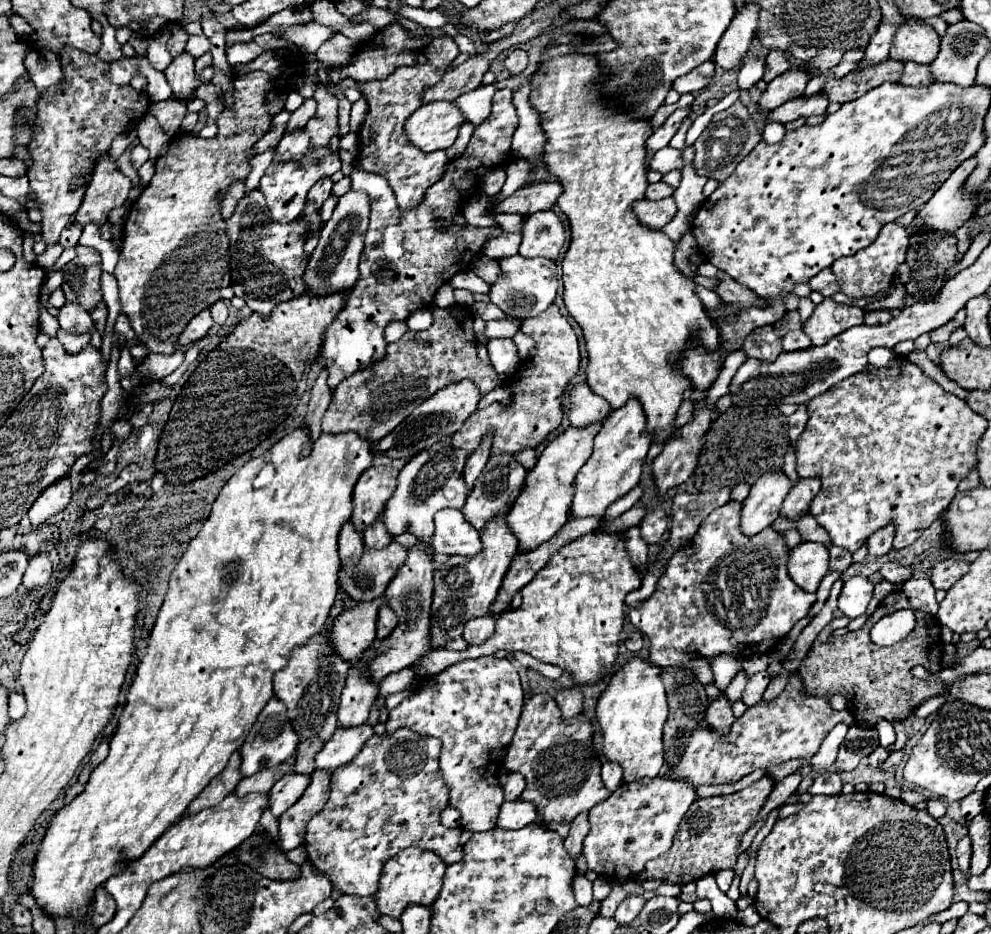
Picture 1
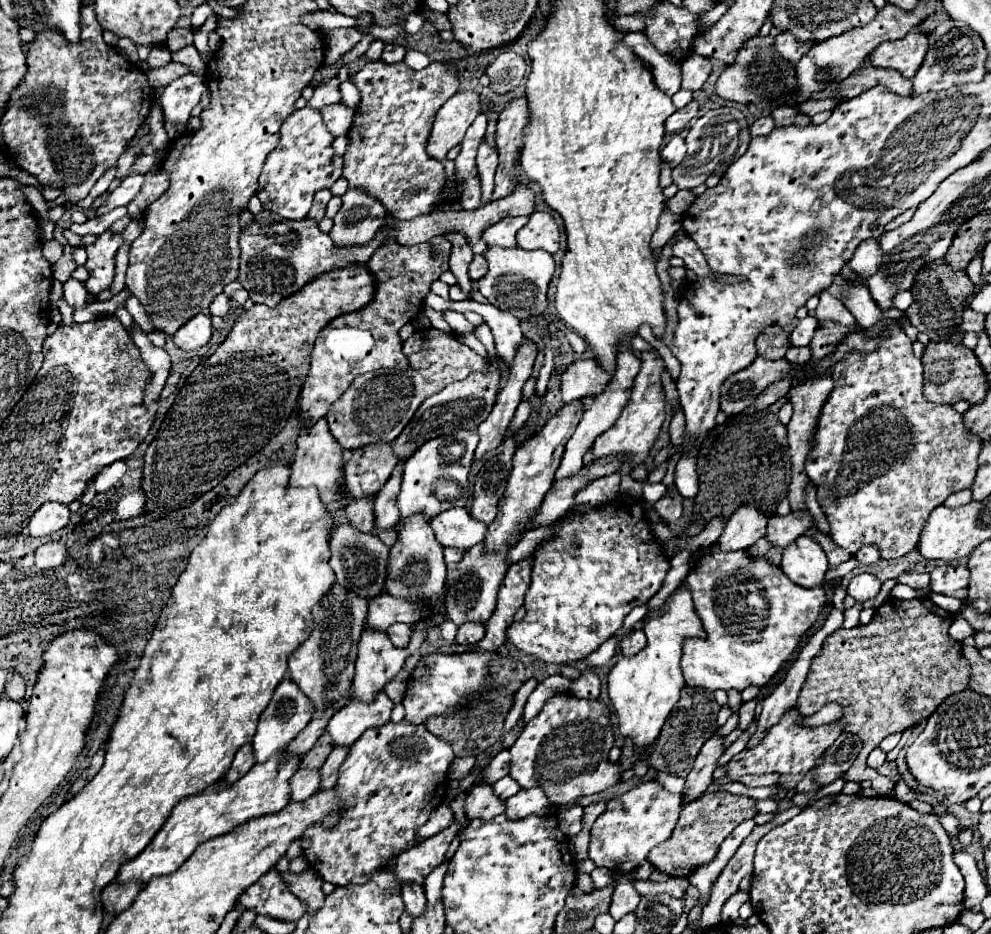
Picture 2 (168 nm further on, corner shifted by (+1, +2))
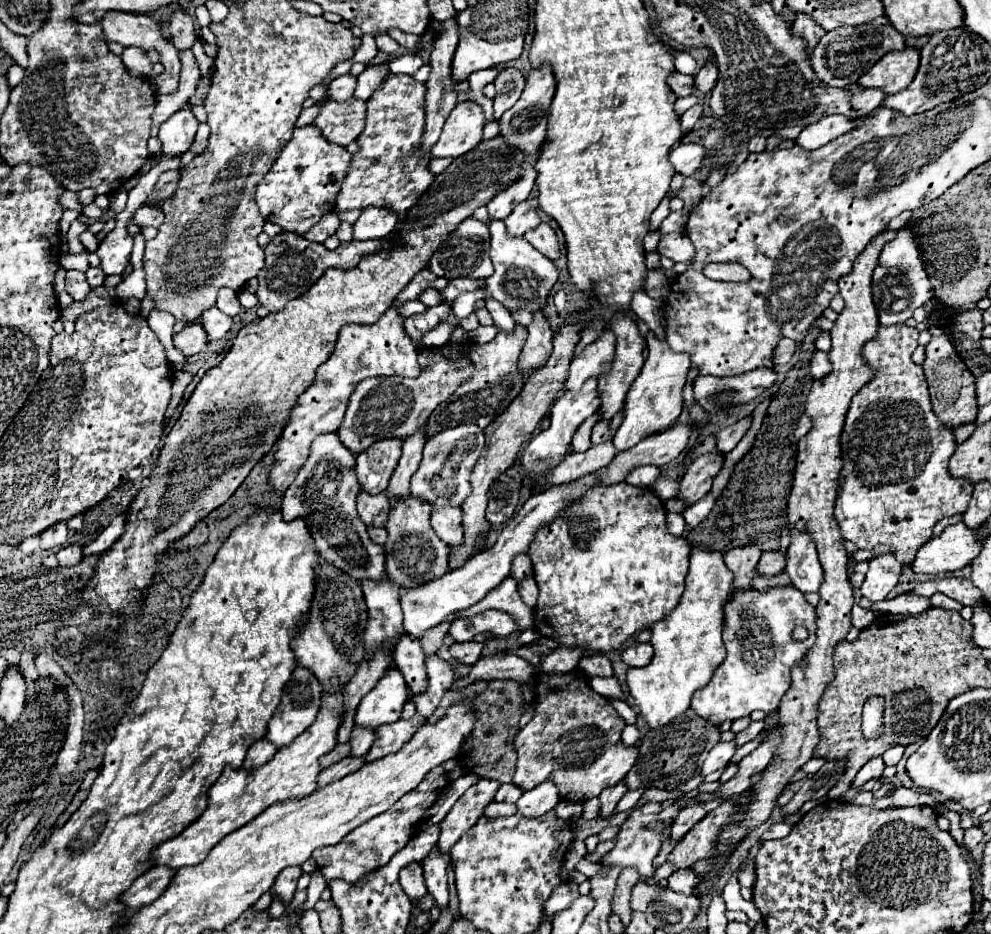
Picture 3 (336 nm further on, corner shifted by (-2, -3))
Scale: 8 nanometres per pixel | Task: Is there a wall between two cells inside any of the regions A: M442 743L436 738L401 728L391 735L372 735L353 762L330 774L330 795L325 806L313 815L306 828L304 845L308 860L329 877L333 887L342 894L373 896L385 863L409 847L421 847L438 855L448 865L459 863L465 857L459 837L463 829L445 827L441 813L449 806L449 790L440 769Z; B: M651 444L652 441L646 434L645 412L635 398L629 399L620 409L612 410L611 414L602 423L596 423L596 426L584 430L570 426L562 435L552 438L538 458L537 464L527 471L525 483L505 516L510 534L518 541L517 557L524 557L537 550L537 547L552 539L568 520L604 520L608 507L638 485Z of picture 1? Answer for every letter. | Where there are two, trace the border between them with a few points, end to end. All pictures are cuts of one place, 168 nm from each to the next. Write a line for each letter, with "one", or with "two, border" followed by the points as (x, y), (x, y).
A: one
B: two, border (602, 423), (593, 436), (592, 449), (588, 457), (572, 481), (568, 511), (570, 519)

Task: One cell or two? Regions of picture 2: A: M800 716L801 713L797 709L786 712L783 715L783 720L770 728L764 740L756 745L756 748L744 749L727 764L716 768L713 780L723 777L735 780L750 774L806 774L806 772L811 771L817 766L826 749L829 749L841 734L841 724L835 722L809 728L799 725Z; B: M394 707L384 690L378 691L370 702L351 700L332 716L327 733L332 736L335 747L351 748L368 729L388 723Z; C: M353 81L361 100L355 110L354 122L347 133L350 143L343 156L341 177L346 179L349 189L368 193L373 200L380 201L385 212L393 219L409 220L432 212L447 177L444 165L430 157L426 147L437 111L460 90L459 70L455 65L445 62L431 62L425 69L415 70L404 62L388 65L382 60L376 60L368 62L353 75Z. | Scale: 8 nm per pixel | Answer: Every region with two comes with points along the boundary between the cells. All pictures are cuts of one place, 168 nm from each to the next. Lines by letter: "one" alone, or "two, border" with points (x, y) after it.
A: one
B: one
C: one

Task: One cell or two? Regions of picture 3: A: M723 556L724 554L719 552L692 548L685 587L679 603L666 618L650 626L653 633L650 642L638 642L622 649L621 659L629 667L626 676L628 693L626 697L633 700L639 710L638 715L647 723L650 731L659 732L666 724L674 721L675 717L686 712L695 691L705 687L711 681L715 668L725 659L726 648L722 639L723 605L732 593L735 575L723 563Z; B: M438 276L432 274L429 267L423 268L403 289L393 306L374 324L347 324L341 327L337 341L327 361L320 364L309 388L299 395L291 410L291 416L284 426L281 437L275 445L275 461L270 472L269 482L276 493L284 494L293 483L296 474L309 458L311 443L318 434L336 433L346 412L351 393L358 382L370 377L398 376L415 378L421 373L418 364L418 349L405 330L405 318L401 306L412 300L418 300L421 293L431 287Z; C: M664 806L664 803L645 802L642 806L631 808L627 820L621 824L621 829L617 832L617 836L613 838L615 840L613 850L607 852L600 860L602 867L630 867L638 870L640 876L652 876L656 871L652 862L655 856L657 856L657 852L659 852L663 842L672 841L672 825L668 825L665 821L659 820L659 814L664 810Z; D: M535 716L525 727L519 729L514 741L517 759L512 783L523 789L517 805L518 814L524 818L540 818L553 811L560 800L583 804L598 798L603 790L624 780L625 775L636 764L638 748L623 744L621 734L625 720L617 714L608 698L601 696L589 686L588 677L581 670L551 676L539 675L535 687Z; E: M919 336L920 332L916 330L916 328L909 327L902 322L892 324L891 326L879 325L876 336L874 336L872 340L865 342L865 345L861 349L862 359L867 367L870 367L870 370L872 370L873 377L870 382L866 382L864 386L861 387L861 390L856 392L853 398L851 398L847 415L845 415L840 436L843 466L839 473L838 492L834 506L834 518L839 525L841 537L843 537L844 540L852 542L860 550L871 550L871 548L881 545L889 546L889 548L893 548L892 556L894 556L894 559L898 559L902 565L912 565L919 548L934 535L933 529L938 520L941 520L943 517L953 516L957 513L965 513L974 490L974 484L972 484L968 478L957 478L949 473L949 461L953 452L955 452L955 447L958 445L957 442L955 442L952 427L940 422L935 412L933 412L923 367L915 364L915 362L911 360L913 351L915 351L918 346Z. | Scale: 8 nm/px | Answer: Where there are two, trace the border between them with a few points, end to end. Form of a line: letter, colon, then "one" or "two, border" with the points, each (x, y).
A: two, border (650, 642), (653, 648), (652, 658), (645, 665), (629, 667)
B: one
C: one
D: two, border (524, 791), (542, 781), (550, 780), (556, 787), (558, 796), (561, 799)
E: one

